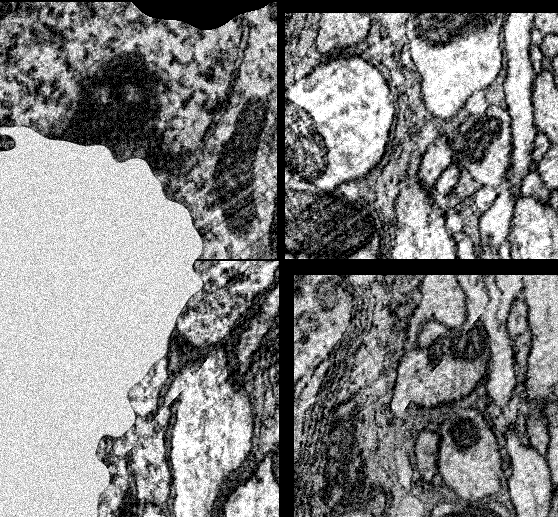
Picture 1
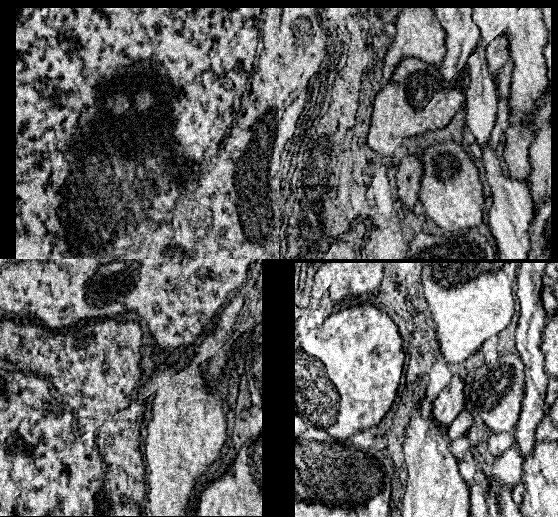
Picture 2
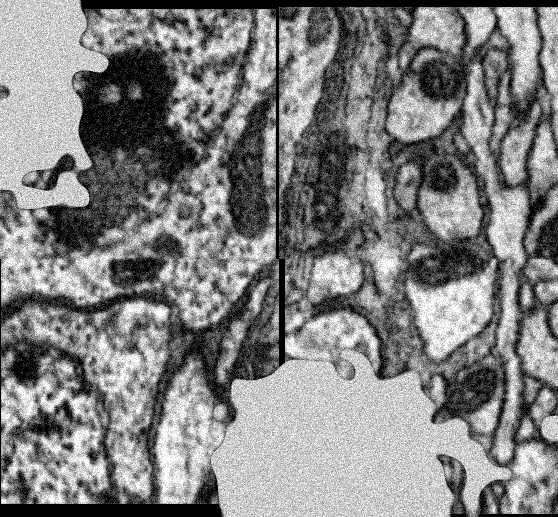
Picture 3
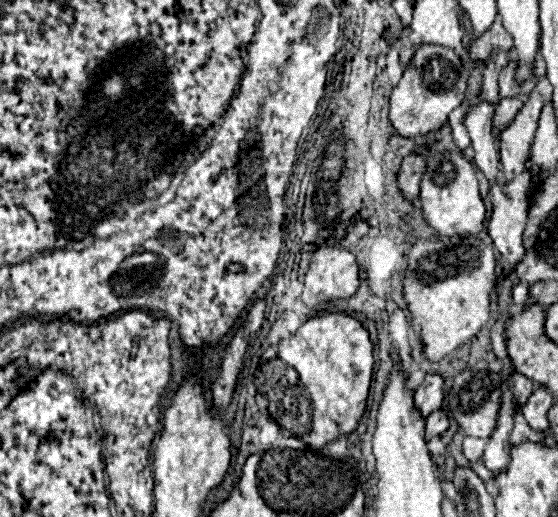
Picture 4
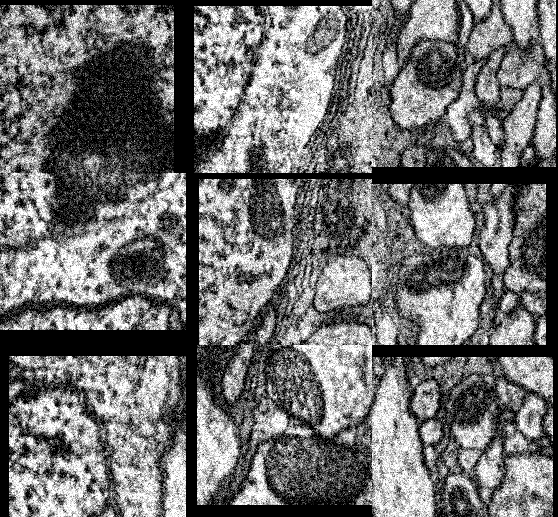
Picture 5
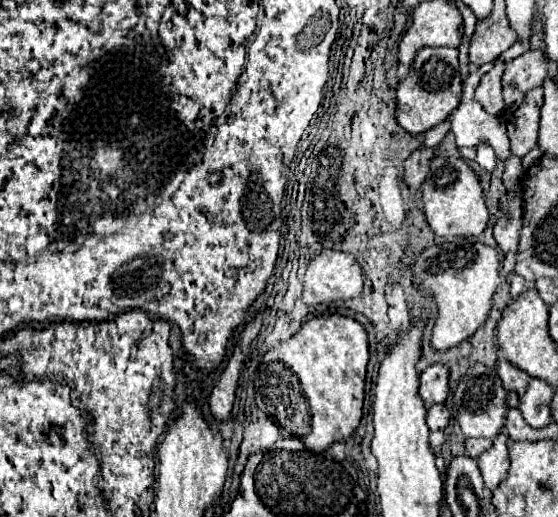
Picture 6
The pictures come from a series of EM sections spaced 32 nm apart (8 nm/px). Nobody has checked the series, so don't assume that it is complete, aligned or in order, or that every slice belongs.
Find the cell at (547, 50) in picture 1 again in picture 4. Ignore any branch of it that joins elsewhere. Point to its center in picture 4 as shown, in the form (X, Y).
(547, 292)

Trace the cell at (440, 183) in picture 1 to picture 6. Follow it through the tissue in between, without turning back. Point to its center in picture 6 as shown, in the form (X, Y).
(439, 417)

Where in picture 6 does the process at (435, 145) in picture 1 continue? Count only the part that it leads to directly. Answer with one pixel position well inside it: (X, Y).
(435, 385)

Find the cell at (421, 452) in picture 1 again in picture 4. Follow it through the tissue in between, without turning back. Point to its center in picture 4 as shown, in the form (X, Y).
(409, 178)

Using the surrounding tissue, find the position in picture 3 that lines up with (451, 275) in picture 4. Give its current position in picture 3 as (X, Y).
(456, 271)

